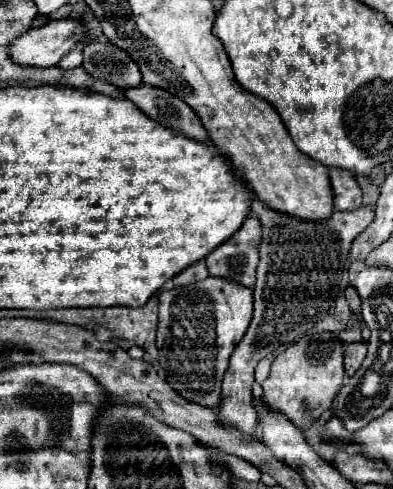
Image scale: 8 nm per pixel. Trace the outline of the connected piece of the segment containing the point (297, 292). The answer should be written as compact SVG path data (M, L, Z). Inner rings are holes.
M256 196L252 198L252 214L262 222L260 264L254 286L254 318L242 342L236 346L222 382L222 402L216 410L222 424L254 434L258 414L252 404L250 388L254 384L256 364L280 346L304 336L328 314L340 294L350 244L374 220L374 210L376 206L360 206L352 212L334 212L332 218L324 222L304 222L274 212L262 206Z

